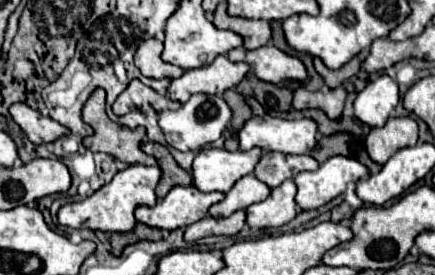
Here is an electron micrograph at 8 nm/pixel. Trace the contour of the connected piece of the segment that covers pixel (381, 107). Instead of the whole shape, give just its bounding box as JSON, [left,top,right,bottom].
[354,74,398,128]

